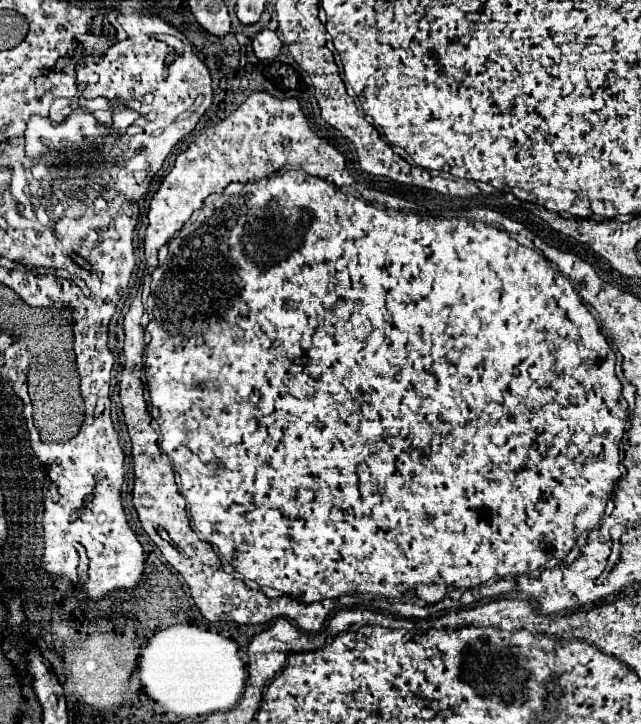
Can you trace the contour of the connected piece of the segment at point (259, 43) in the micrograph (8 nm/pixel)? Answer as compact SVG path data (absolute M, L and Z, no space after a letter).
M263 30L253 38L253 50L255 56L261 60L273 60L279 56L281 52L281 40L277 38L277 34L273 30Z

